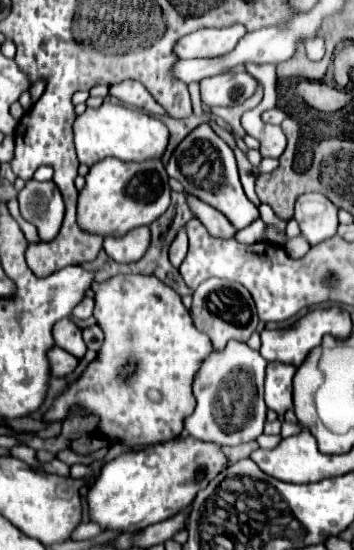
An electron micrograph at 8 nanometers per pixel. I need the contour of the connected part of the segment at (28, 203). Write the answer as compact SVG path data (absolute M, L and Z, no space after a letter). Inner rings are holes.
M28 180L26 186L18 194L20 214L26 222L34 224L42 242L50 242L56 238L62 218L64 218L64 202L56 184Z

